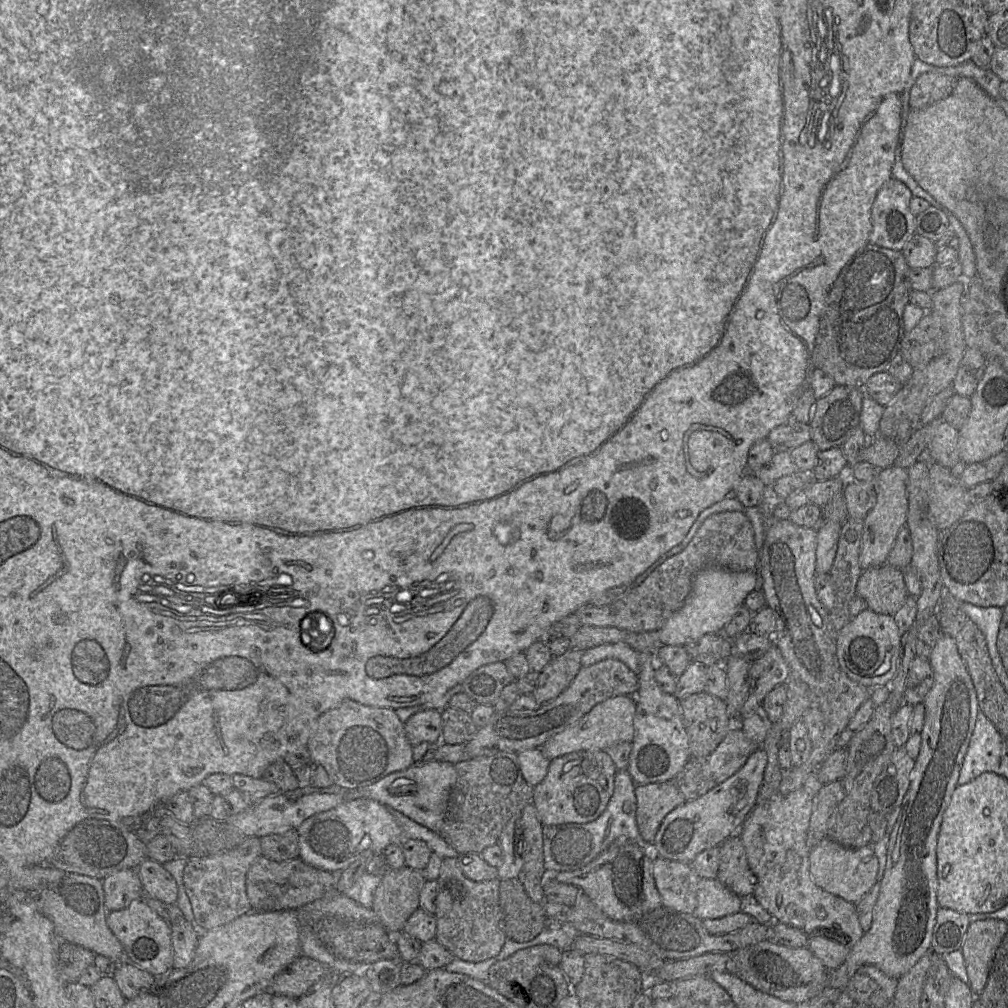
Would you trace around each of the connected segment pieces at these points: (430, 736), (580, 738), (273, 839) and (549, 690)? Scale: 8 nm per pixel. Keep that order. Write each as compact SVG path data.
M425 709L412 716L404 723L405 734L412 746L422 742L441 743L441 710Z
M632 696L609 698L595 705L573 725L552 736L539 749L548 760L552 760L580 750L606 750L621 742L631 742L634 738L635 712L636 705Z
M297 829L272 833L260 838L262 855L266 858L282 862L299 857Z
M568 650L560 656L552 657L544 669L538 673L538 682L531 693L538 703L555 699L565 690L577 675L581 665L581 657L585 650Z

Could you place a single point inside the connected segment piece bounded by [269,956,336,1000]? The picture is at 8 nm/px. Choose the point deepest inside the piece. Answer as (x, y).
(297, 978)

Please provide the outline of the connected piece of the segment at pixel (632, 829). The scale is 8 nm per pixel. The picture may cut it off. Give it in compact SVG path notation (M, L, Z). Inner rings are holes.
M628 770L617 771L613 794L601 815L588 823L566 823L542 827L543 857L546 872L569 872L583 868L598 857L617 839L628 839L640 846L647 846L636 823L635 782ZM629 802L630 811L623 811L623 804Z

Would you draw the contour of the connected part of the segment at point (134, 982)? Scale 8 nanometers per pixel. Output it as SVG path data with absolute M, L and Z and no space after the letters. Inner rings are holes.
M121 962L113 978L126 1000L150 989L158 980L156 976L130 962Z

